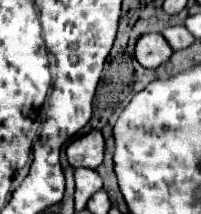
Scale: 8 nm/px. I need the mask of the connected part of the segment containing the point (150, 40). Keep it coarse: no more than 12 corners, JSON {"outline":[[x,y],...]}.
{"outline":[[147,33],[135,57],[147,69],[169,61],[173,49],[161,33]]}

